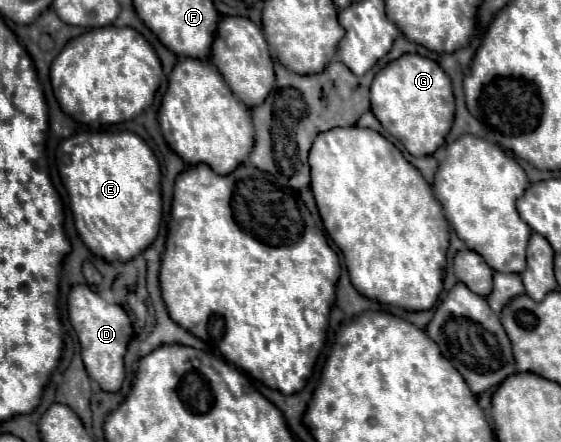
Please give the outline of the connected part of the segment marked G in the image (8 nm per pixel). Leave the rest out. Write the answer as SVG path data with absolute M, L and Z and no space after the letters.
M405 53L375 75L371 85L371 111L413 157L433 155L453 123L455 99L451 79L439 63L415 53Z

